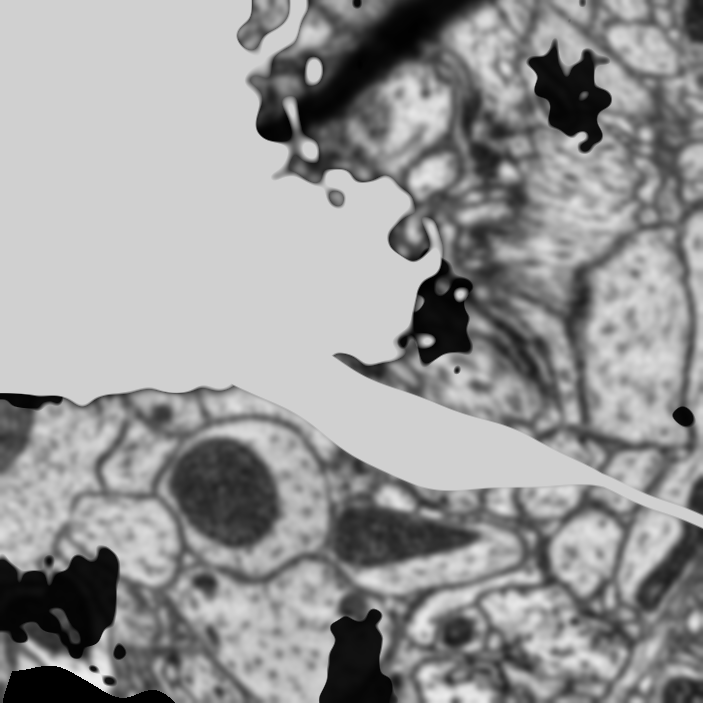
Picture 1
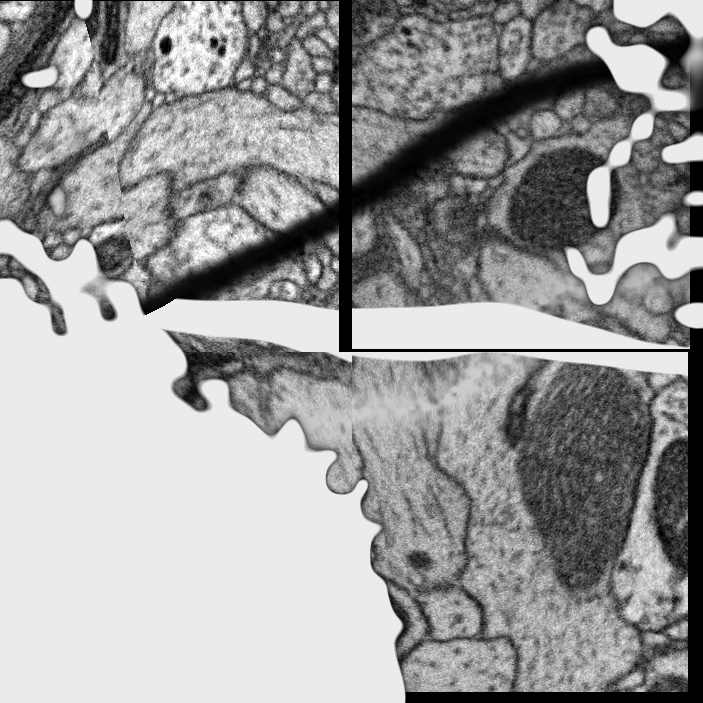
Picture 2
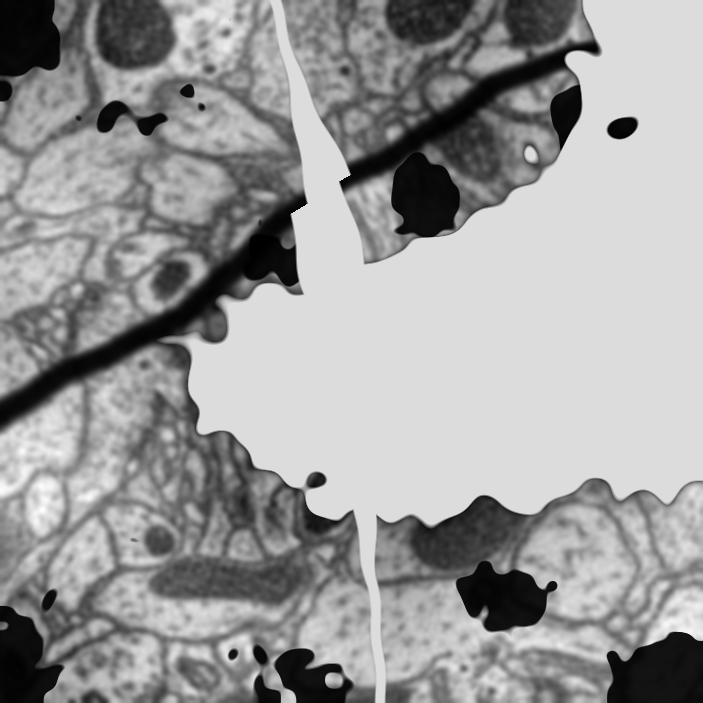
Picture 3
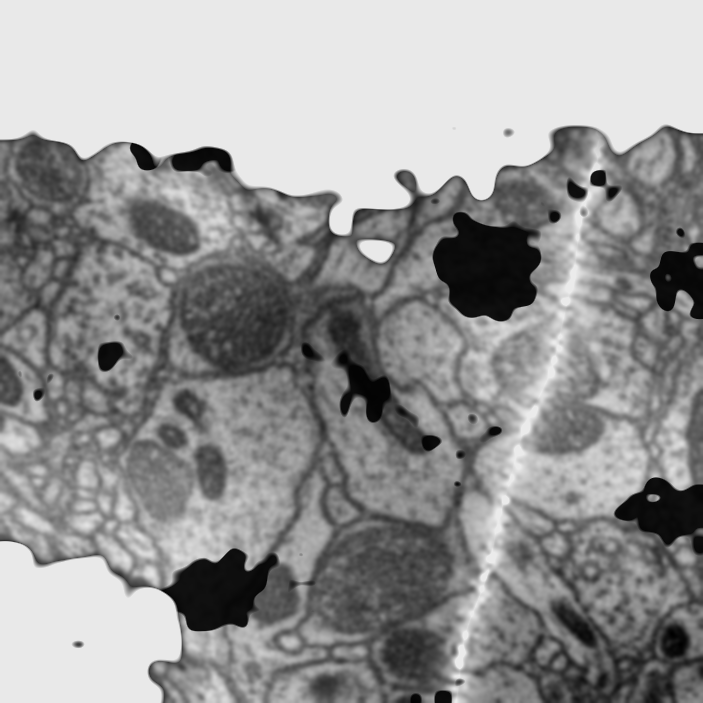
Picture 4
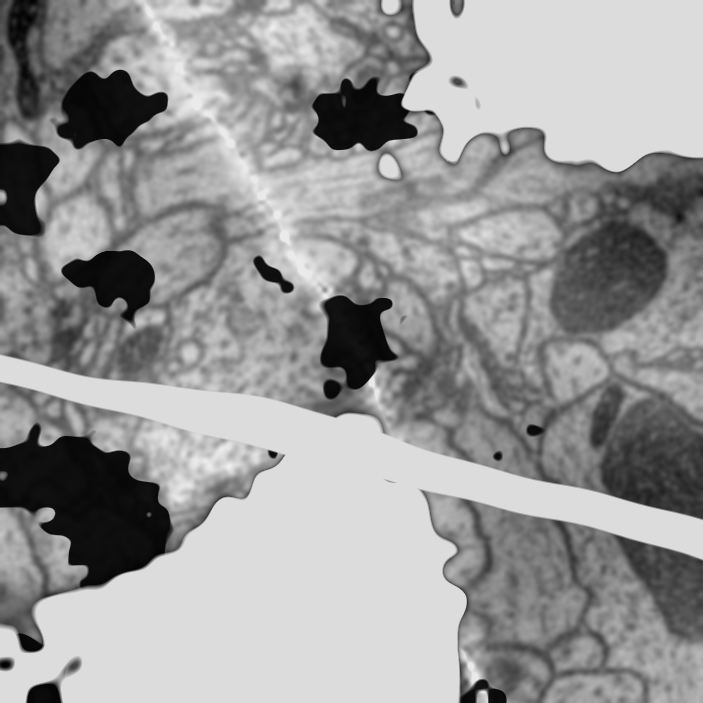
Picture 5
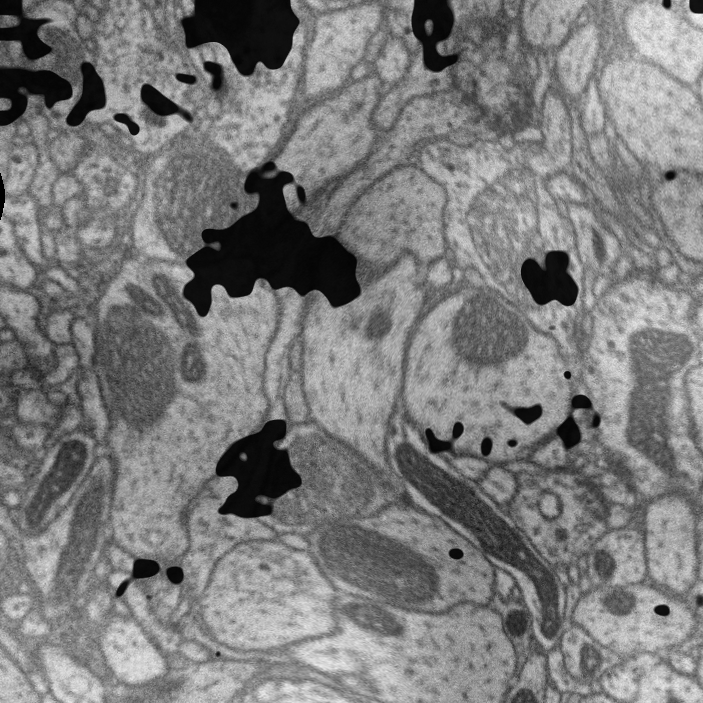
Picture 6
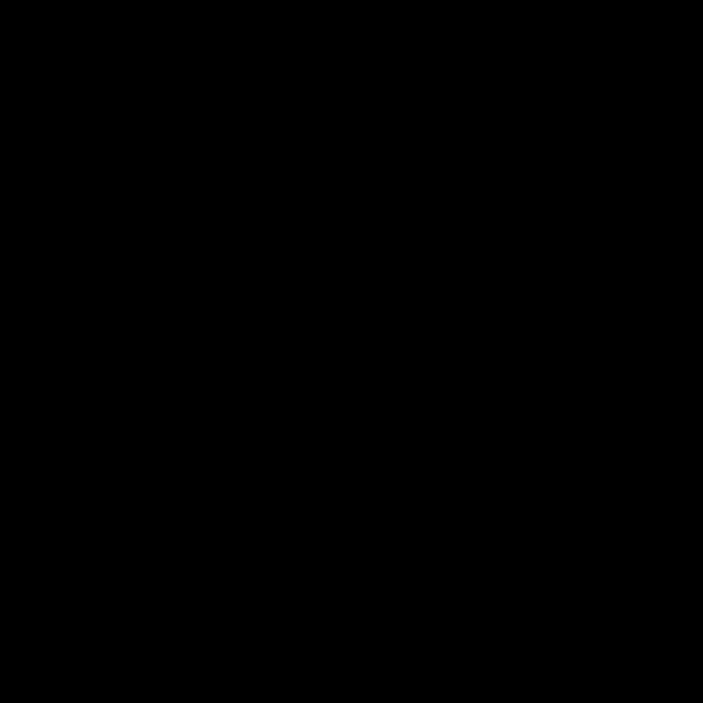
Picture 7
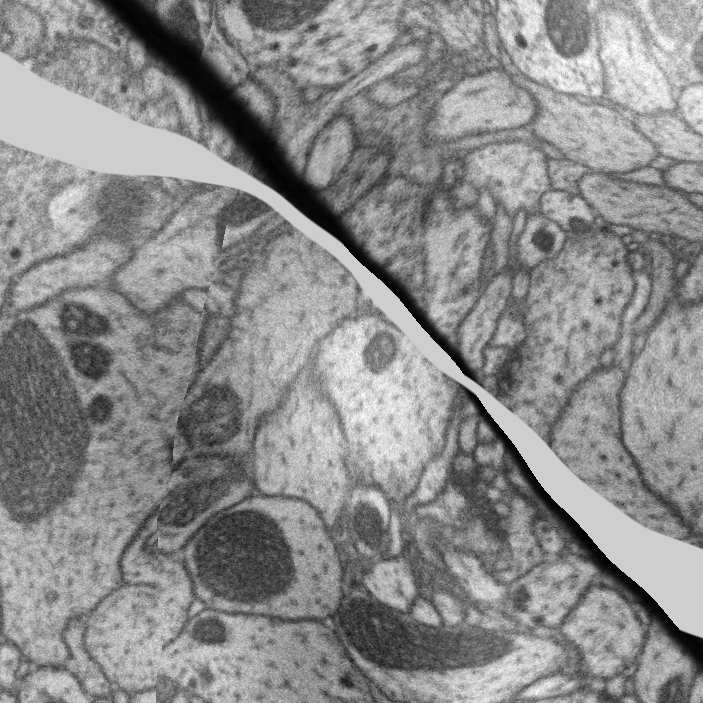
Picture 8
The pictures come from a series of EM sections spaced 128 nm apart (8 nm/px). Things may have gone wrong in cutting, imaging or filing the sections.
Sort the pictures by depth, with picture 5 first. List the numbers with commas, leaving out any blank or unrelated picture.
5, 2, 1, 8, 3, 6, 4

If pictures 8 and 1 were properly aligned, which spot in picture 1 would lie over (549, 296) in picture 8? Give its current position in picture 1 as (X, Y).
(538, 165)

